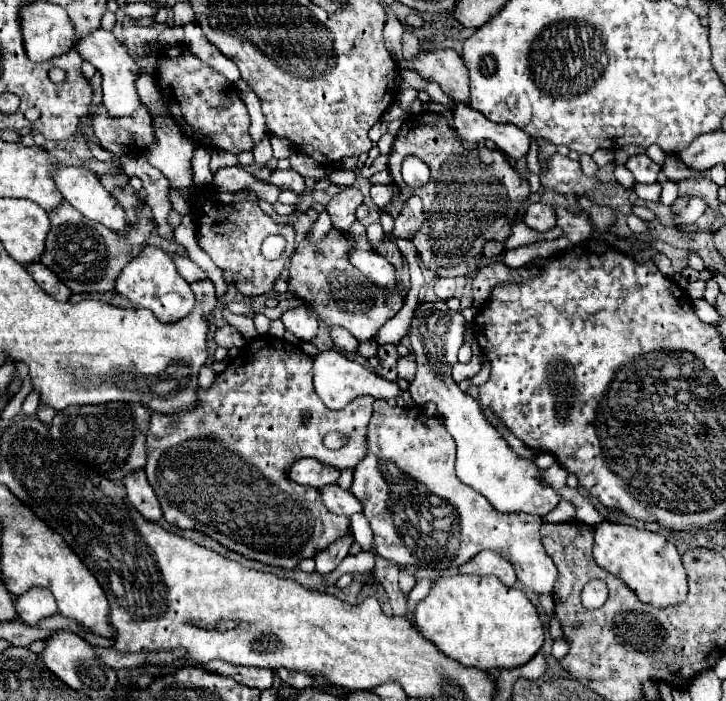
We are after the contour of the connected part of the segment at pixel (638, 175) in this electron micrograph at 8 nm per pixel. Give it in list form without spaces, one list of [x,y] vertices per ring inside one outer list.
[[[645,154],[631,156],[625,166],[627,166],[627,170],[635,176],[635,180],[637,180],[639,184],[653,184],[653,182],[657,182],[659,164],[651,162]]]

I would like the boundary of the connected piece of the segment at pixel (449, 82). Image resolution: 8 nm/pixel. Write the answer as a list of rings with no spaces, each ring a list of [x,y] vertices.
[[[437,50],[433,54],[419,54],[413,60],[403,60],[401,68],[417,70],[427,82],[437,82],[443,92],[457,104],[469,104],[469,72],[455,50]]]

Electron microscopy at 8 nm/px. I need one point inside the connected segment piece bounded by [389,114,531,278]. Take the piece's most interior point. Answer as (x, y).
(473, 196)

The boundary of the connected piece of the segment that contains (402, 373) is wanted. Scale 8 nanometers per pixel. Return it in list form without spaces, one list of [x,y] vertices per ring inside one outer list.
[[[409,354],[405,358],[399,358],[397,362],[397,370],[399,370],[399,378],[405,378],[407,382],[411,382],[415,378],[415,356]]]

